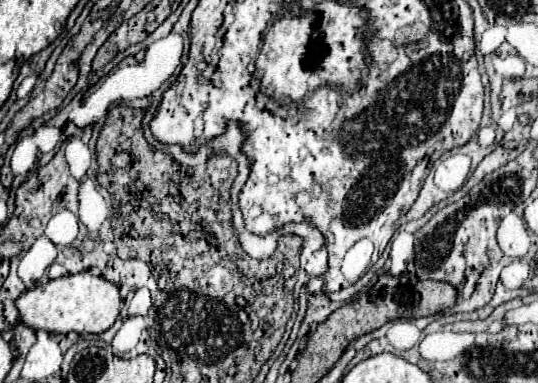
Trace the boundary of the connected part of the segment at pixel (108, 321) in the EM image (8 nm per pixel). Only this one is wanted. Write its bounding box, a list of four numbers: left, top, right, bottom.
[17,271,123,333]

